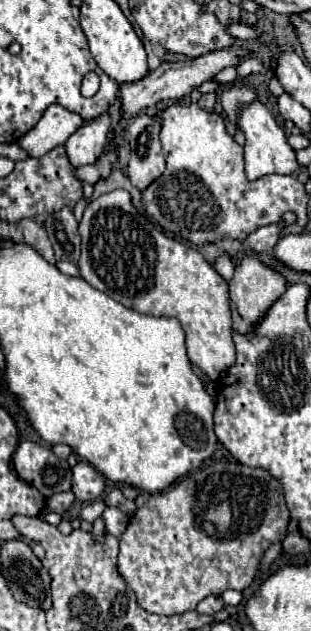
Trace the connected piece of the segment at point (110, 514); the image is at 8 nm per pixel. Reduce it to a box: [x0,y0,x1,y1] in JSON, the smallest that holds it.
[103,507,129,537]

